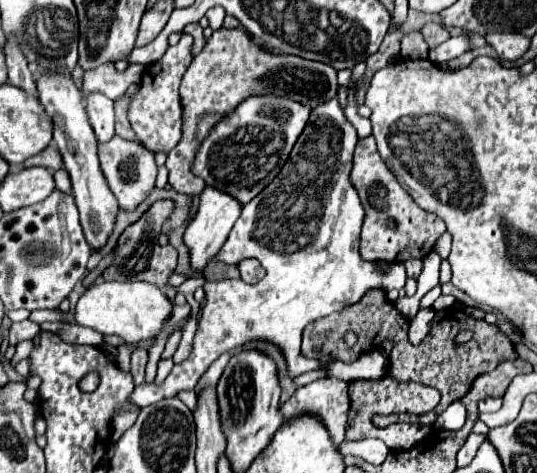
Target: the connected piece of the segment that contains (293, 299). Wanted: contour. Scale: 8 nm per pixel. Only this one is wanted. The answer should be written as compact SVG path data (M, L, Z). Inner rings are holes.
M335 97L335 99L331 99L331 101L325 101L323 105L317 105L313 111L311 111L311 117L309 117L309 121L307 121L307 125L305 125L305 129L303 129L303 133L299 135L299 139L297 139L297 143L293 145L293 151L291 151L291 155L289 155L289 159L285 161L285 165L281 167L281 171L279 171L279 175L257 195L254 199L252 199L248 204L243 206L241 211L241 217L237 219L233 229L231 230L226 242L222 246L220 252L237 252L237 253L227 253L227 259L215 259L215 261L219 261L219 263L225 263L225 265L237 265L237 263L241 263L243 259L257 259L263 267L265 267L266 276L262 279L262 281L255 283L255 285L245 285L243 281L221 281L221 283L215 283L215 281L209 281L207 285L205 285L205 293L207 293L207 303L205 303L205 307L203 307L203 315L201 315L201 321L199 321L199 327L197 327L197 335L195 335L195 347L193 347L193 353L191 353L191 357L187 359L187 361L183 361L181 365L175 365L173 369L171 369L171 373L167 375L167 379L163 381L163 383L159 383L159 385L139 385L139 387L135 387L133 389L133 393L129 395L129 401L133 403L133 405L139 405L139 407L149 407L149 405L153 405L155 401L161 401L161 399L167 399L167 397L175 397L179 391L191 391L191 389L195 389L195 385L197 385L197 381L201 379L201 375L207 371L208 367L212 364L223 351L231 351L233 347L239 347L239 345L245 345L247 341L253 341L253 339L263 339L263 341L271 341L271 343L275 343L275 345L279 345L281 347L281 351L283 351L283 355L285 355L285 361L287 361L287 365L289 365L289 375L291 377L297 377L297 375L301 375L301 373L305 373L305 371L313 371L313 369L317 369L319 367L319 363L315 361L315 359L305 359L303 355L301 355L301 351L299 351L299 347L301 347L301 333L303 333L303 329L311 323L311 321L315 321L317 317L325 317L325 315L329 315L329 313L335 313L335 311L343 311L347 305L353 305L353 303L357 303L357 301L361 301L361 297L367 293L367 291L371 291L371 289L383 289L383 291L391 291L391 289L401 289L403 285L405 285L405 281L407 281L407 273L405 269L405 265L403 263L393 263L389 267L389 269L381 269L377 263L371 263L371 261L365 261L365 259L361 259L361 255L359 255L359 235L361 235L361 223L363 223L363 217L365 217L365 211L363 211L363 205L361 205L361 201L359 201L359 195L357 195L357 191L355 191L355 187L353 187L353 183L351 183L351 179L349 179L349 173L351 173L351 167L353 167L353 149L355 149L355 145L357 145L357 133L355 133L355 127L347 121L347 117L345 117L345 113L343 113L343 109L341 109L341 105L339 105L339 99ZM293 197L307 197L307 205L303 203L303 211L299 211L299 213L303 213L301 217L295 217L293 215ZM275 217L295 217L295 223L291 223L291 227L287 227L287 229L301 229L301 225L307 225L307 229L309 229L309 225L311 225L311 221L313 221L313 231L311 231L311 237L305 237L305 241L309 239L309 244L303 245L303 248L299 249L294 253L280 253L276 252L269 247L264 245L271 245L271 243L281 243L283 239L285 239L285 233L283 233L283 229L279 227L279 219L275 219Z

